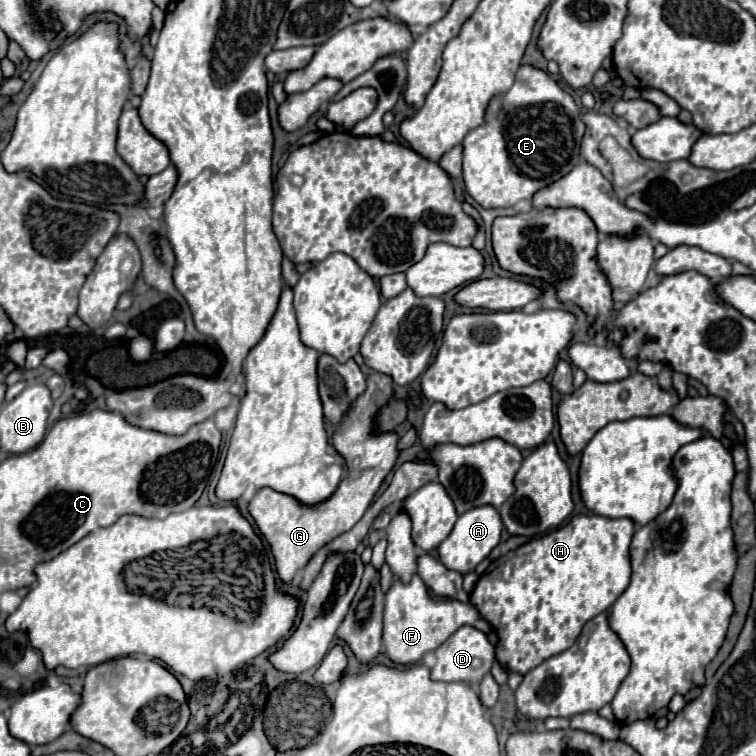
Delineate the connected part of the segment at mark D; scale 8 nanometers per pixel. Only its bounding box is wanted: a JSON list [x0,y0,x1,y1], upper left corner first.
[431,625,495,685]

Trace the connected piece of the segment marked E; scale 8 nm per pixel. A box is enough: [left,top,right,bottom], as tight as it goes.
[463,65,585,209]

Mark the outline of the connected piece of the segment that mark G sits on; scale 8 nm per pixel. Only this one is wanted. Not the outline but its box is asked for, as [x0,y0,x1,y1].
[247,373,399,583]

